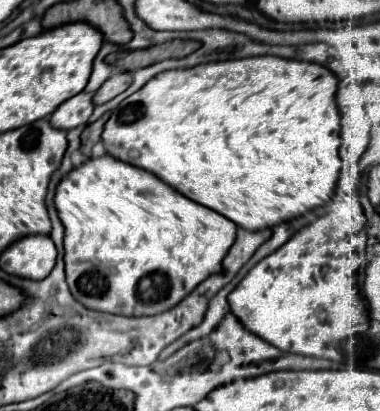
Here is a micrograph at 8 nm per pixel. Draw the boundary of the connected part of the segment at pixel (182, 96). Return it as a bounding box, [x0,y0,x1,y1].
[102,56,340,230]

